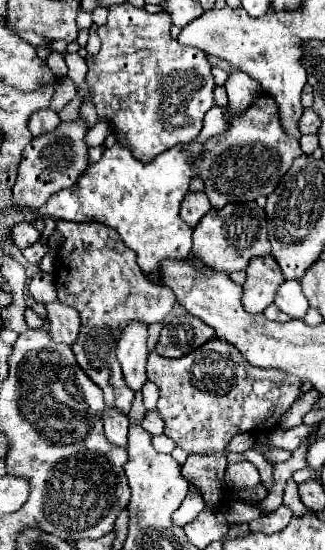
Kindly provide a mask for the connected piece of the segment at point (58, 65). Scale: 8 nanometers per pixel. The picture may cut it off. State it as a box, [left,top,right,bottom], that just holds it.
[46,53,68,78]

